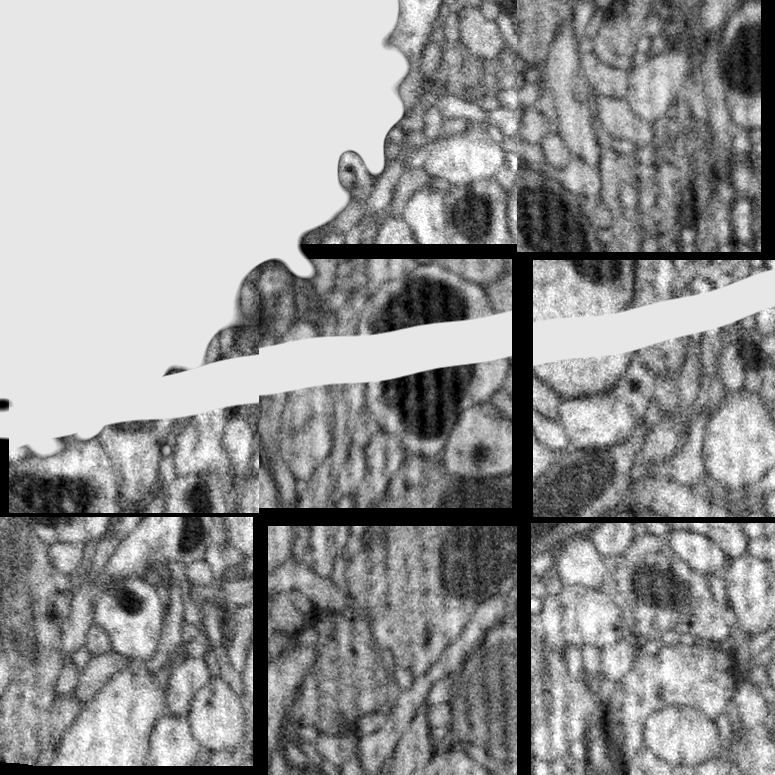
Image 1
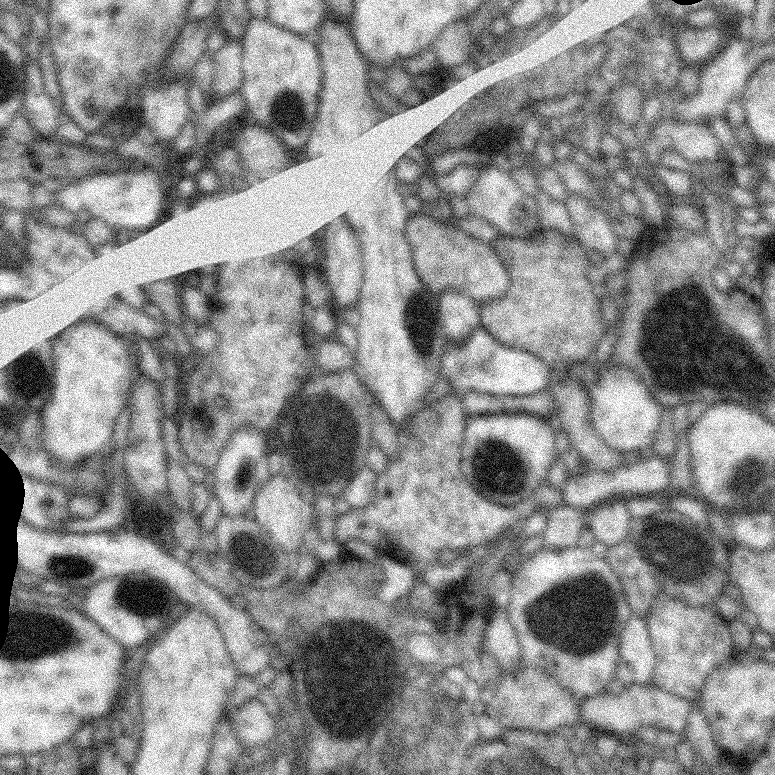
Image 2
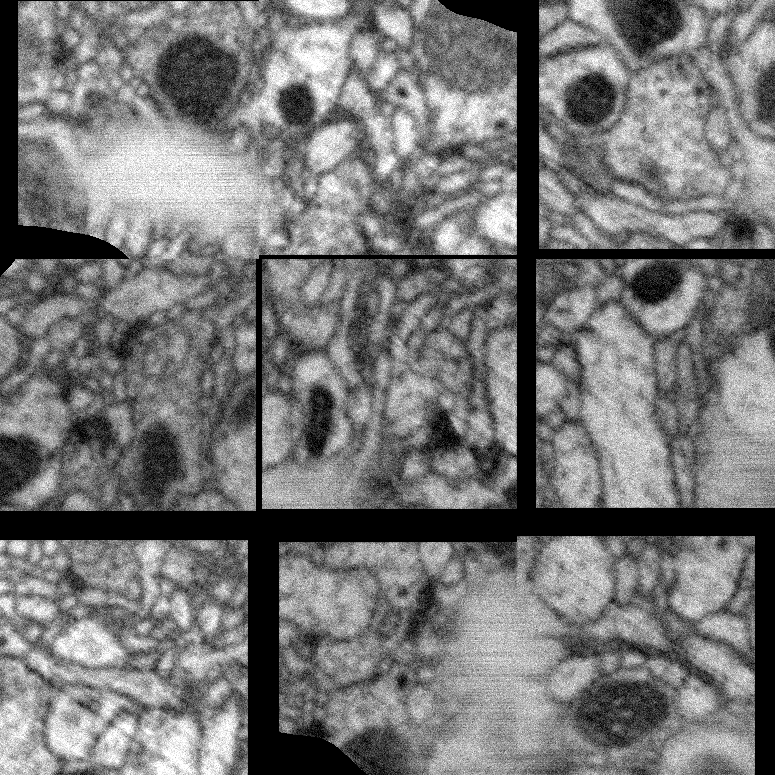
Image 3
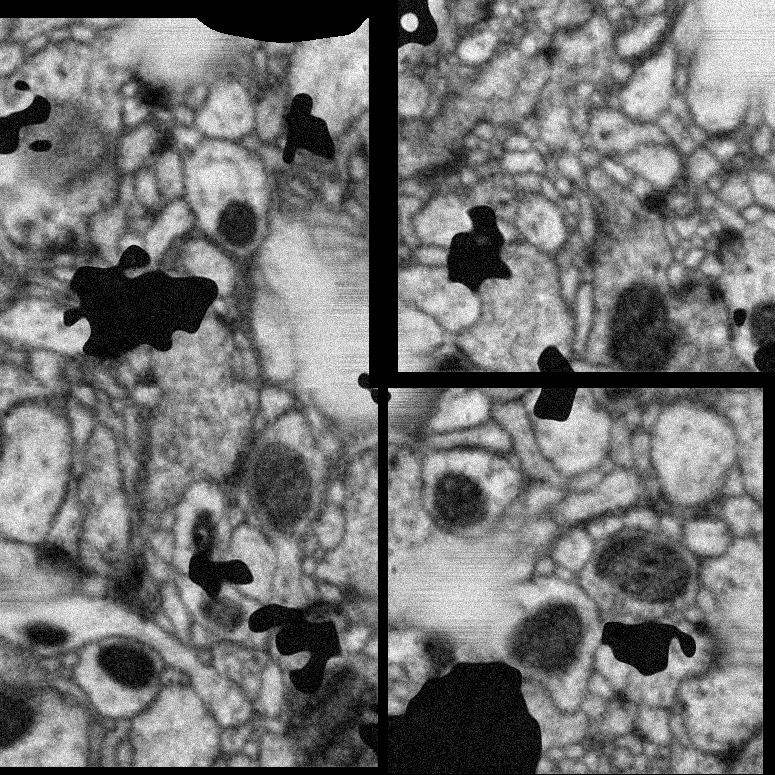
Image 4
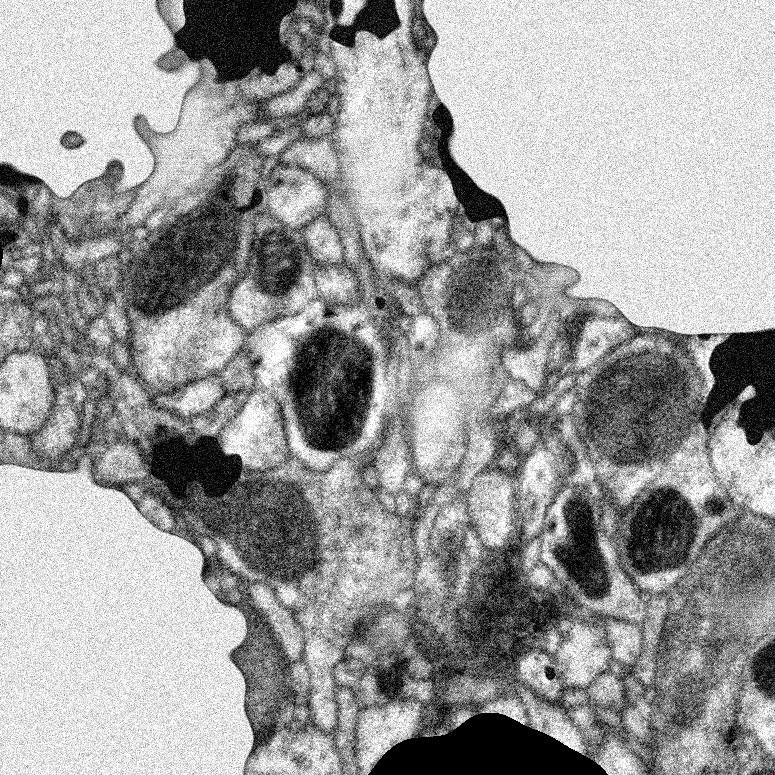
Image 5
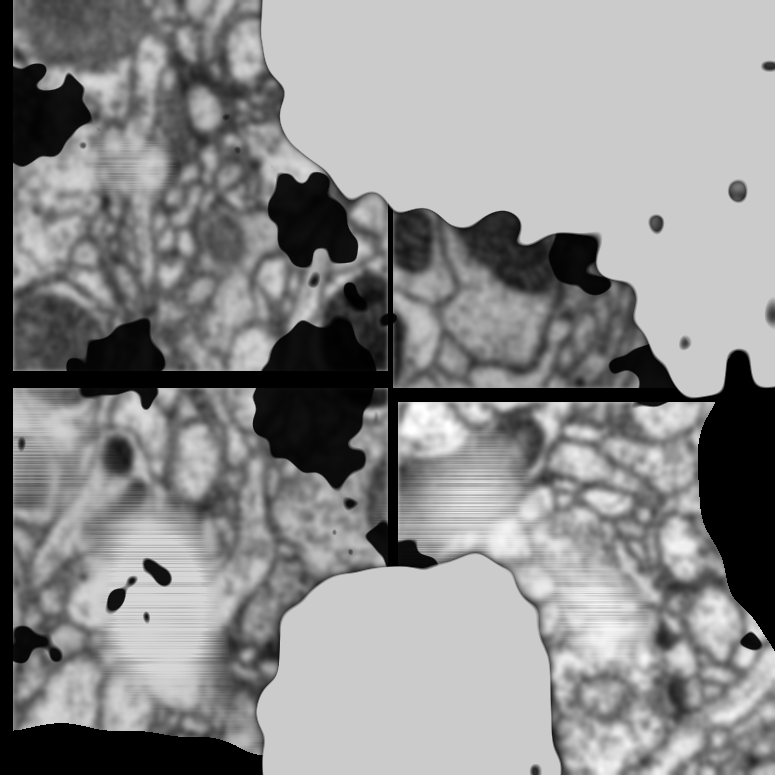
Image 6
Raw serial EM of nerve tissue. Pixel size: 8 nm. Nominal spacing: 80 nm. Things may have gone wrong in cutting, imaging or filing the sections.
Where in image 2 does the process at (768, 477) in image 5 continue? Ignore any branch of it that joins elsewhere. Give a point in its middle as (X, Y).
(92, 367)

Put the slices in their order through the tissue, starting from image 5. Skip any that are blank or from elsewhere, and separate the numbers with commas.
5, 6, 1, 3, 4, 2

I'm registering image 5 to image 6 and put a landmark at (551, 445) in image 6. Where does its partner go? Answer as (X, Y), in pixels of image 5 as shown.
(139, 449)

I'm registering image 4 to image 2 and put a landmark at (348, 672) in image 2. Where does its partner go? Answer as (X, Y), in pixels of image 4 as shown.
(332, 714)

